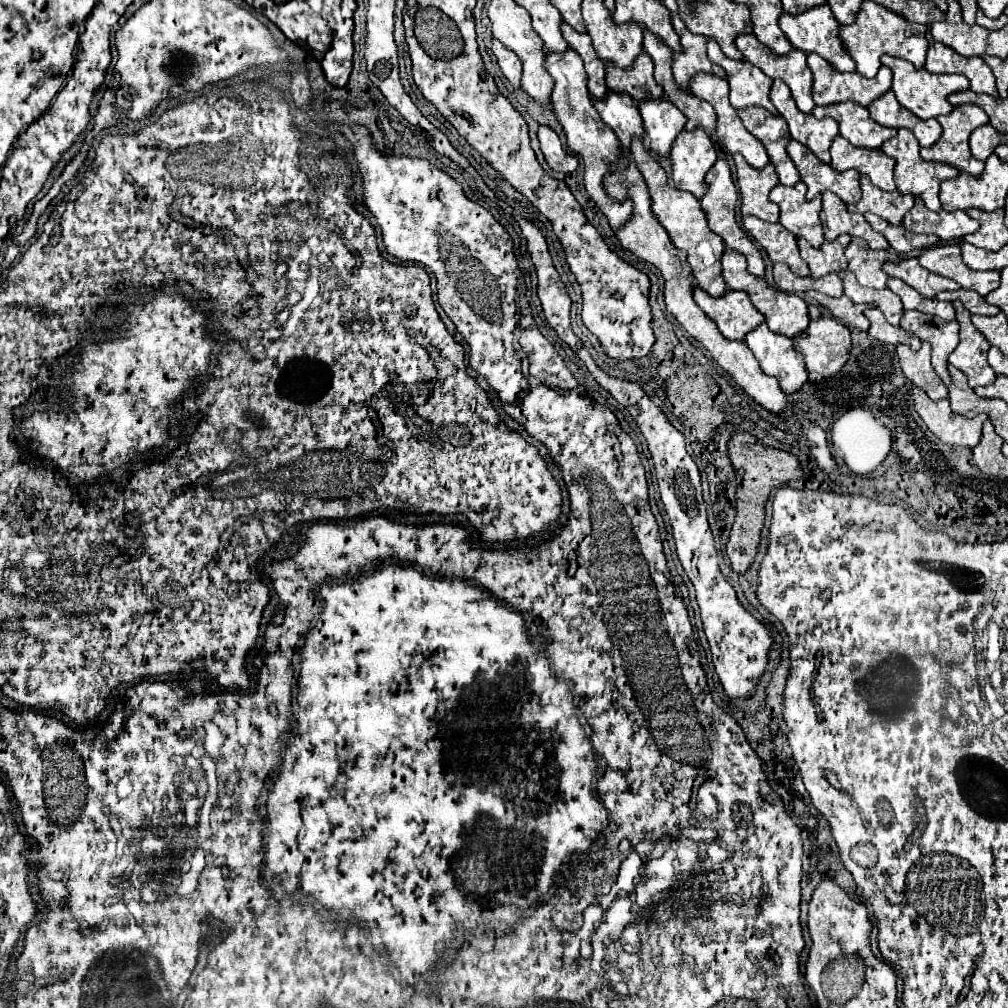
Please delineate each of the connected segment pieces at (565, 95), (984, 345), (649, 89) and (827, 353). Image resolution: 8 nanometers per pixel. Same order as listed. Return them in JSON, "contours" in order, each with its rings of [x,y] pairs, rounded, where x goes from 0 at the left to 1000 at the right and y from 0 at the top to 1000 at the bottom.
{"contours":[[[[563,48],[558,54],[542,52],[540,67],[550,77],[550,89],[546,93],[546,101],[548,101],[548,109],[554,117],[554,121],[560,127],[562,145],[567,153],[571,153],[579,159],[579,187],[585,192],[585,196],[593,202],[593,206],[601,212],[605,224],[615,226],[627,212],[627,200],[625,198],[621,198],[621,200],[603,198],[599,187],[597,187],[597,175],[603,173],[603,163],[599,161],[599,157],[613,163],[613,167],[619,167],[621,161],[615,155],[615,149],[613,149],[615,141],[613,141],[611,133],[607,131],[607,127],[603,127],[595,119],[595,113],[591,111],[591,107],[585,101],[585,91],[581,87],[581,71],[577,67],[577,60],[575,60],[575,56],[571,56],[571,52],[567,52],[567,48]]],[[[952,298],[944,300],[948,308],[948,317],[952,319],[952,341],[948,347],[940,353],[940,359],[948,363],[958,375],[962,385],[978,383],[986,379],[988,371],[978,359],[978,349],[982,345],[980,337],[964,323],[960,308],[952,302]]],[[[637,52],[627,67],[611,67],[611,63],[601,63],[601,85],[609,91],[623,91],[629,99],[657,97],[659,89],[651,83],[647,75],[647,58]]],[[[813,313],[812,317],[804,317],[802,323],[804,325],[800,325],[798,331],[786,335],[786,341],[790,343],[790,347],[796,349],[802,369],[812,369],[813,373],[827,373],[839,361],[843,345],[845,345],[841,325],[823,313]]]]}

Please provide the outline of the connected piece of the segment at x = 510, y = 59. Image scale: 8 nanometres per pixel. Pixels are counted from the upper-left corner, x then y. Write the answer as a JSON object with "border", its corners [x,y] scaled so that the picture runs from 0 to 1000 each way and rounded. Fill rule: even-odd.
{"border":[[[488,40],[488,54],[492,56],[498,73],[508,81],[508,85],[514,87],[516,85],[516,73],[518,73],[516,58],[494,40]]]}

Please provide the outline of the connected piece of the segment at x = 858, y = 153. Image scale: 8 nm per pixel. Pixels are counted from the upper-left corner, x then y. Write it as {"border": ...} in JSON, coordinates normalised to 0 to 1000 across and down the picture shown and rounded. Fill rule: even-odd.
{"border":[[[829,135],[825,139],[823,153],[825,153],[823,163],[825,163],[827,169],[835,171],[835,169],[847,167],[853,173],[861,175],[867,185],[871,185],[875,188],[881,188],[881,190],[889,188],[887,159],[883,155],[879,155],[873,147],[867,147],[867,149],[849,147],[839,137]]]}

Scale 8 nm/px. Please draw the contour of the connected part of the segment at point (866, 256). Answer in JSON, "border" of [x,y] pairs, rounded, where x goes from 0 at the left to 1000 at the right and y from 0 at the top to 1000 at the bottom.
{"border":[[[845,236],[845,240],[837,250],[841,256],[841,266],[849,272],[855,284],[879,286],[881,274],[875,270],[875,262],[873,262],[873,256],[877,256],[877,250],[861,246],[861,242],[857,242],[857,238],[853,236]]]}

